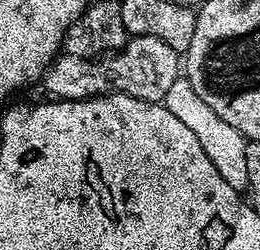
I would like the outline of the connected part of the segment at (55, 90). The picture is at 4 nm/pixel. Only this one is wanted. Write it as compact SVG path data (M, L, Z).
M131 36L128 39L125 47L120 48L118 52L100 55L98 58L92 58L87 54L60 54L47 65L41 77L41 85L47 91L48 97L57 100L88 100L90 96L108 96L110 92L123 92L126 96L133 98L141 98L145 102L153 102L154 104L160 103L165 98L166 92L173 87L173 82L181 79L181 56L173 50L173 46L165 46L165 42L161 42L161 38L153 38L152 36Z

